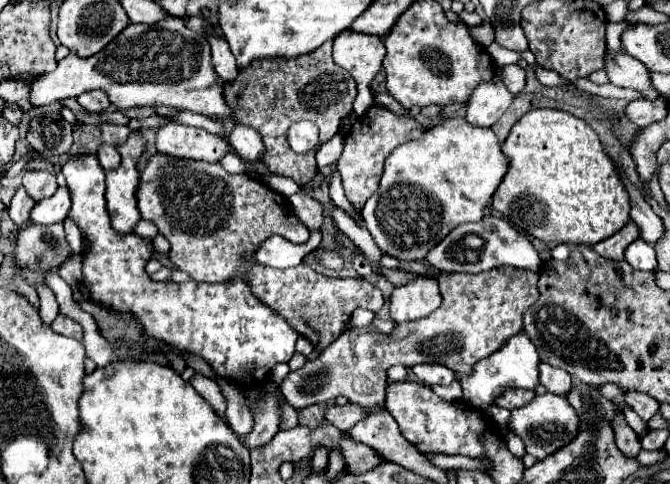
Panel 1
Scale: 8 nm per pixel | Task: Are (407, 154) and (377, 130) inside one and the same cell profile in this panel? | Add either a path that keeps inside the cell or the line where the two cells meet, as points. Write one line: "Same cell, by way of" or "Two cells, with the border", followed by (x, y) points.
Two cells, with the border (360, 215), (367, 200), (379, 189), (385, 160), (395, 151), (395, 148), (422, 138), (426, 130)

